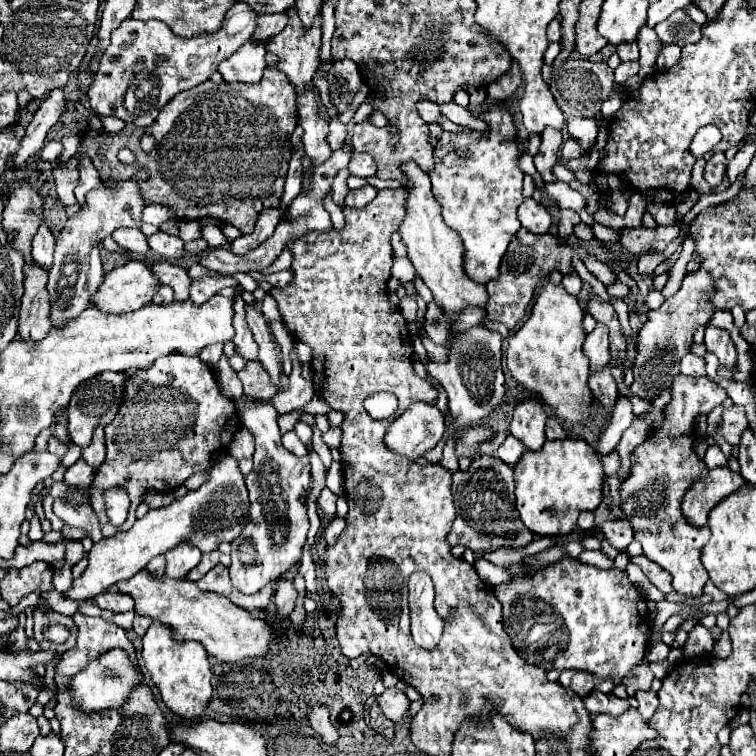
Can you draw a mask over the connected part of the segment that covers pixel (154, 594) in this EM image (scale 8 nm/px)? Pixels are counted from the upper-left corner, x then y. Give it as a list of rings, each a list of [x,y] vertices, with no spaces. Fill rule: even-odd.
[[[141,570],[133,578],[117,582],[117,588],[135,600],[137,614],[169,624],[173,628],[175,640],[199,640],[207,654],[219,660],[237,662],[247,656],[265,656],[269,652],[277,652],[273,630],[265,624],[265,620],[251,616],[247,610],[235,606],[221,594],[199,590],[199,586],[187,578],[157,578],[151,576],[149,570]]]

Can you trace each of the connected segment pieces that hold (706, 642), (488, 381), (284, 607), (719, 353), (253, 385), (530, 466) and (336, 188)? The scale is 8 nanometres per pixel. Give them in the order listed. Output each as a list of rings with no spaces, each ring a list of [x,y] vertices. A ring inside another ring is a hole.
[[[697,622],[693,626],[693,630],[689,632],[689,638],[687,638],[685,646],[683,646],[685,658],[693,658],[693,656],[699,656],[699,654],[705,654],[705,652],[711,652],[711,650],[713,650],[711,630]]]
[[[473,326],[465,334],[451,338],[449,362],[447,364],[427,364],[429,374],[441,382],[449,396],[449,416],[453,424],[453,434],[445,444],[441,466],[455,472],[459,468],[455,454],[455,438],[459,430],[471,428],[471,424],[481,424],[481,420],[501,404],[505,394],[505,378],[501,368],[501,334],[487,330],[485,326]]]
[[[279,580],[275,584],[275,594],[273,594],[273,602],[277,606],[277,616],[279,618],[289,618],[289,614],[295,608],[295,600],[297,600],[297,590],[293,586],[291,580]]]
[[[705,326],[705,346],[707,346],[707,352],[713,352],[719,358],[721,368],[731,370],[737,364],[735,344],[731,342],[731,336],[727,330]]]
[[[247,362],[247,366],[237,374],[243,382],[243,392],[249,398],[273,398],[275,390],[269,384],[269,374],[263,370],[261,362]]]
[[[581,438],[545,442],[541,450],[525,450],[515,464],[515,496],[523,524],[537,536],[573,532],[583,510],[595,510],[603,502],[603,464],[597,452]]]
[[[345,168],[343,172],[339,172],[339,178],[333,180],[333,202],[335,202],[337,206],[341,206],[341,208],[343,208],[343,204],[345,204],[345,196],[349,194],[347,176],[349,176],[349,170]]]

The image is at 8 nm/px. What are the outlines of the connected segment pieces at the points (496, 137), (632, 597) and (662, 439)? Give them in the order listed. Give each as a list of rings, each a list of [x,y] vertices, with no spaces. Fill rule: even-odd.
[[[491,106],[481,118],[489,126],[485,134],[441,133],[439,146],[434,149],[435,170],[429,178],[433,196],[443,208],[445,224],[461,234],[465,246],[465,270],[471,274],[469,278],[487,284],[499,276],[501,258],[511,238],[521,228],[517,208],[523,202],[523,172],[517,166],[517,156],[521,152],[515,144],[517,130],[507,108]]]
[[[569,556],[539,568],[535,574],[525,574],[525,562],[505,568],[513,570],[513,578],[493,590],[503,604],[503,626],[523,660],[545,670],[577,668],[601,678],[613,676],[615,684],[643,660],[649,646],[649,610],[625,572],[601,570]],[[527,602],[537,602],[531,614],[539,624],[539,634],[527,632]],[[527,636],[539,646],[535,652],[527,652]]]
[[[679,374],[671,386],[671,402],[665,408],[663,424],[653,428],[649,438],[635,448],[631,454],[631,478],[621,484],[623,518],[627,518],[635,528],[635,538],[641,542],[645,556],[673,576],[675,592],[691,598],[703,596],[703,586],[709,580],[709,574],[699,558],[711,536],[707,526],[695,528],[681,514],[683,494],[695,480],[707,474],[705,462],[699,460],[693,450],[695,418],[711,412],[727,398],[725,388],[707,376]]]

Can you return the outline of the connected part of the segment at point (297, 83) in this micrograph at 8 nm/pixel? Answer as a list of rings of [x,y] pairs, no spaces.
[[[291,8],[291,20],[285,26],[283,32],[279,32],[269,44],[267,50],[275,56],[279,56],[279,62],[275,64],[275,68],[279,72],[283,72],[287,76],[287,80],[295,86],[297,94],[303,94],[303,90],[307,90],[307,86],[313,80],[315,70],[319,68],[319,48],[321,48],[321,18],[315,20],[311,30],[305,30],[299,16],[295,14],[295,8]]]

